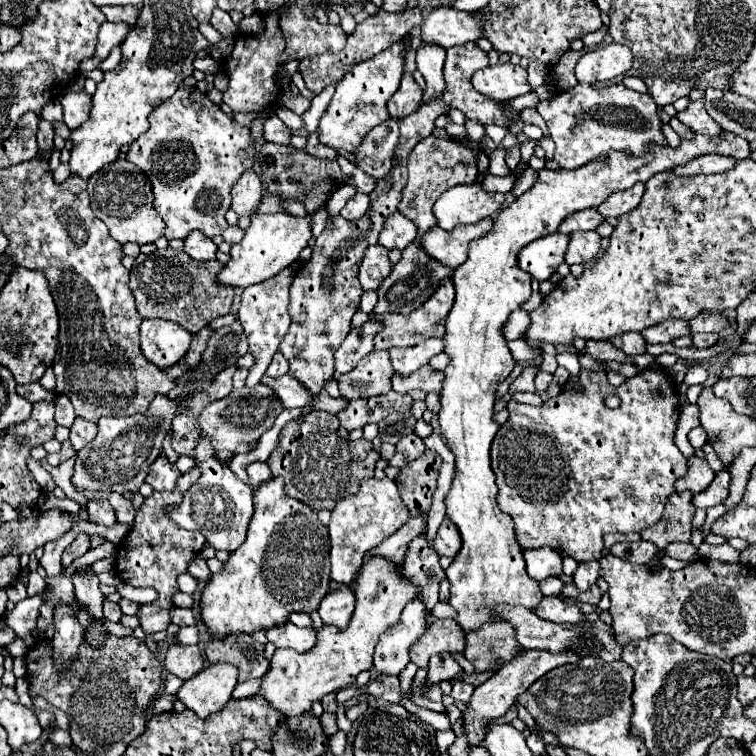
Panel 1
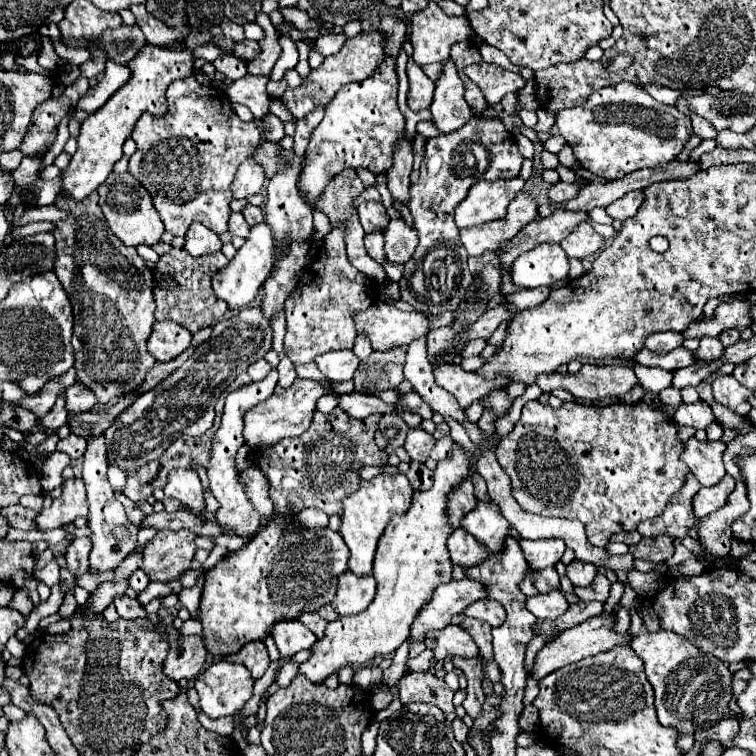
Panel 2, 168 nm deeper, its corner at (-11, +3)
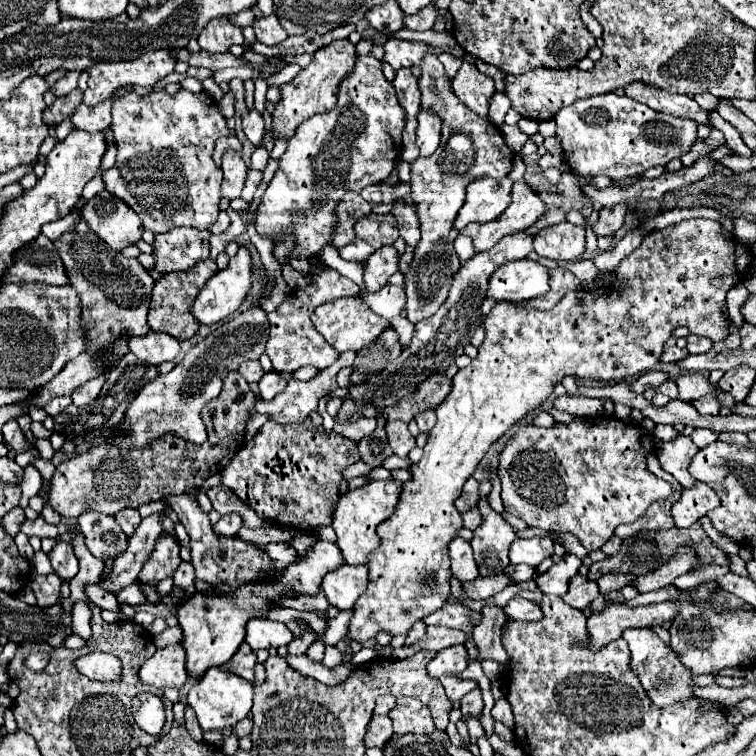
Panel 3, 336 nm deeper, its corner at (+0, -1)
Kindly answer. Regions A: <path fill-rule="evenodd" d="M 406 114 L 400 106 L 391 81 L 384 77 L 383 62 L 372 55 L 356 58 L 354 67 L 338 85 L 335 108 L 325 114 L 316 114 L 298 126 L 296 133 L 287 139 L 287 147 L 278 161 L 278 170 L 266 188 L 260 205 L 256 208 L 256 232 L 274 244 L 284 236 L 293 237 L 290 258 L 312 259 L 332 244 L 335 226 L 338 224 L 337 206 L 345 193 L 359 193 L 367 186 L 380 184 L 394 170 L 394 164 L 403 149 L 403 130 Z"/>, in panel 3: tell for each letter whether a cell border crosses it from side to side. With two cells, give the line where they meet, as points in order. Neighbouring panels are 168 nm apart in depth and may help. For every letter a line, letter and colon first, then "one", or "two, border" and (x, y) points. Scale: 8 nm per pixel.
A: one

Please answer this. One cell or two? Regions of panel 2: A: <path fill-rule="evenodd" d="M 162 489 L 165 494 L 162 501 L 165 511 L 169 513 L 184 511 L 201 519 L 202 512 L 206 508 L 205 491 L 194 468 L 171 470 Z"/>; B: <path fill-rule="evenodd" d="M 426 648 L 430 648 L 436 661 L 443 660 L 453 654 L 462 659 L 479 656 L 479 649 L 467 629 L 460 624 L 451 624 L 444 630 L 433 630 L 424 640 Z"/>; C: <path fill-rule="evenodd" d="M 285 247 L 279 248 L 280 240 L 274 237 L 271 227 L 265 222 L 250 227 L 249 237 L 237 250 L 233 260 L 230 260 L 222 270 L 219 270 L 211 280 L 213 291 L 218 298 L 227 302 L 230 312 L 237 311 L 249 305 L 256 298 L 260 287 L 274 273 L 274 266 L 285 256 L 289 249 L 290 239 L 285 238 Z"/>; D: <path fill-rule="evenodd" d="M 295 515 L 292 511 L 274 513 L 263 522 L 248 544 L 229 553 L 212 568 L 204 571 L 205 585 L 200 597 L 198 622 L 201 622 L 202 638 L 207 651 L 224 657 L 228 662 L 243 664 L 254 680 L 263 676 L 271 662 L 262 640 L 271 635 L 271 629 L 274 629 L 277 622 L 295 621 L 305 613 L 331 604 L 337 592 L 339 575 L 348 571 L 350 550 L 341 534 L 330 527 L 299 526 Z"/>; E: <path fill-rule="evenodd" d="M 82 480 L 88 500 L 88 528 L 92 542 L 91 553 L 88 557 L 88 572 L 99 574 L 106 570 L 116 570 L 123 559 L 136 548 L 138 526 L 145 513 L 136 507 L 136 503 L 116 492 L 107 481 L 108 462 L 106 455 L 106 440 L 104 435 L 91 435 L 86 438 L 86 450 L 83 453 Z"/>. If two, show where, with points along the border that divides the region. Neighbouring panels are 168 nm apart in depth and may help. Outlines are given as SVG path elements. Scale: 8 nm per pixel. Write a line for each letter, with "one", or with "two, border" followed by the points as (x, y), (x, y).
A: two, border (165, 497), (175, 497), (192, 508), (200, 516)
B: one
C: one
D: two, border (261, 641), (250, 641), (233, 653), (223, 656)
E: two, border (117, 492), (116, 498), (126, 510), (125, 517), (135, 527)

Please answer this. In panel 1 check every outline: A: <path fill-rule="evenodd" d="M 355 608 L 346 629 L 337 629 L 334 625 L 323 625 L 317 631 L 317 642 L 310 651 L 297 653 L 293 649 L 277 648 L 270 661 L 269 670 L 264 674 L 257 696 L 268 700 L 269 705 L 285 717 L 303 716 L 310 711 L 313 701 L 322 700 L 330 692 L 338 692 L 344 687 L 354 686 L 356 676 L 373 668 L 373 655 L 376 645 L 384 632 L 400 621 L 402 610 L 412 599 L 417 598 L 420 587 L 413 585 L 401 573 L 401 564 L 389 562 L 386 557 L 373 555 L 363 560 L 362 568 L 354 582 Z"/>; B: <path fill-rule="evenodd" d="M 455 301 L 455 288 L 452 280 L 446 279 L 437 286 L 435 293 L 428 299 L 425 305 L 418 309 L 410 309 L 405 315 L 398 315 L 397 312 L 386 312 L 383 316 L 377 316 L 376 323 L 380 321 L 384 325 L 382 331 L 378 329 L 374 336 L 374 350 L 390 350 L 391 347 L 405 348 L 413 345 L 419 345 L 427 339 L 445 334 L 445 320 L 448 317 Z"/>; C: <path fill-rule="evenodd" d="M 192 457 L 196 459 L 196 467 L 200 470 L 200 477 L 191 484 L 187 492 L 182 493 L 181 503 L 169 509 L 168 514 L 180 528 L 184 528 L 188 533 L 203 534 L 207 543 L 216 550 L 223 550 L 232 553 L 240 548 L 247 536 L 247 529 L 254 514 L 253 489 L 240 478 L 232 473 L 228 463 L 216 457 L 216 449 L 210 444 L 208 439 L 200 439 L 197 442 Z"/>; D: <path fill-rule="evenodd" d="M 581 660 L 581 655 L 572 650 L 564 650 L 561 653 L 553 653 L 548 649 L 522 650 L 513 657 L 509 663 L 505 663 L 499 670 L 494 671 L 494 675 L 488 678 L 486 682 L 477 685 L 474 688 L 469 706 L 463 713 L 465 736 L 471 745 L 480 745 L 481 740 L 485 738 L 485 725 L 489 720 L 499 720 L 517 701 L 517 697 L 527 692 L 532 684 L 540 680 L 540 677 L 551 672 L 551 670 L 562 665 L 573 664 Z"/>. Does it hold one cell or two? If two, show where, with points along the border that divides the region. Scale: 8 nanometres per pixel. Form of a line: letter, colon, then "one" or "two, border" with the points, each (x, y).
A: one
B: one
C: one
D: one

